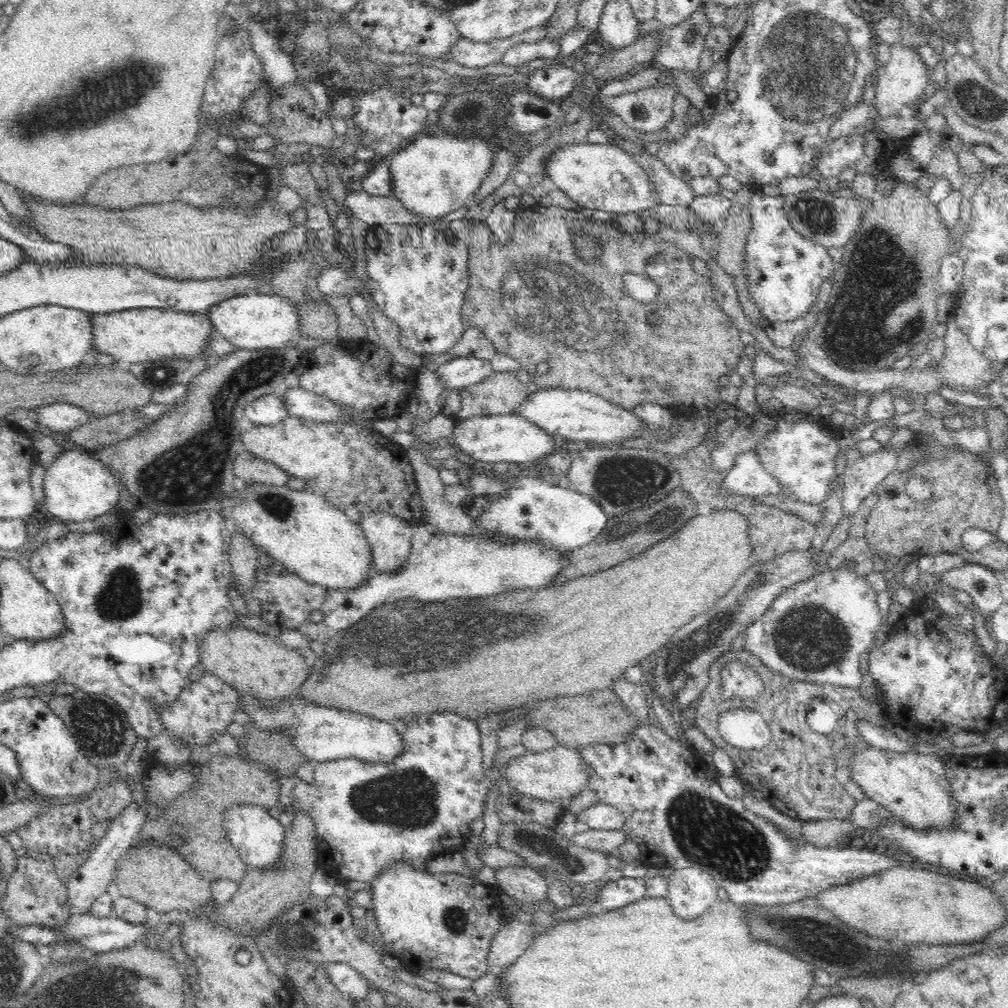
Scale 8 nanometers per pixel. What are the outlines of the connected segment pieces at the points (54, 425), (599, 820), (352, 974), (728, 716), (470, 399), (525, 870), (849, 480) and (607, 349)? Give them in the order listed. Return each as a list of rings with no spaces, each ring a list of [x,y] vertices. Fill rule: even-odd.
[[[54,402],[31,411],[36,421],[55,433],[67,433],[92,420],[83,408],[66,402]]]
[[[596,802],[579,814],[578,822],[592,830],[620,830],[625,825],[625,818],[615,806]]]
[[[326,963],[325,967],[331,981],[352,1000],[362,1000],[368,994],[370,982],[349,964]]]
[[[727,704],[727,711],[722,711],[719,714],[717,727],[723,739],[738,749],[758,751],[771,742],[772,732],[768,723],[764,722],[761,714],[744,709],[742,704]]]
[[[494,371],[482,382],[459,390],[461,406],[455,421],[514,414],[530,394],[527,384],[522,383],[516,374],[516,371]]]
[[[509,866],[495,870],[497,884],[504,893],[522,903],[538,906],[549,899],[546,879],[530,867]]]
[[[883,449],[863,455],[862,460],[866,466],[858,470],[846,469],[843,473],[843,498],[841,508],[844,516],[853,517],[867,496],[875,492],[877,486],[888,476],[890,471],[896,469],[896,462],[902,449]]]
[[[534,204],[532,207],[526,208],[526,210],[518,207],[516,209],[517,218],[513,224],[513,235],[509,243],[494,241],[485,220],[472,222],[469,231],[470,242],[468,242],[467,246],[467,250],[469,251],[470,288],[468,288],[465,294],[461,308],[462,322],[468,327],[480,327],[480,330],[486,335],[486,338],[490,342],[493,342],[497,352],[508,354],[509,357],[519,362],[521,368],[529,372],[531,381],[538,387],[544,387],[546,389],[562,387],[570,390],[582,389],[583,391],[590,391],[601,396],[604,400],[630,411],[637,404],[646,401],[656,402],[662,406],[685,406],[687,408],[694,408],[695,410],[701,410],[707,407],[715,409],[721,403],[718,400],[718,380],[724,374],[736,370],[736,364],[738,364],[740,354],[744,350],[744,342],[740,340],[740,334],[742,333],[732,325],[732,321],[729,321],[728,315],[716,303],[714,295],[712,295],[713,284],[710,278],[697,274],[692,269],[691,260],[693,257],[691,254],[676,247],[676,244],[670,241],[661,241],[658,236],[649,235],[644,231],[634,232],[632,218],[626,220],[624,216],[620,215],[589,209],[584,210],[583,214],[581,214],[576,210],[564,210],[554,206],[543,208],[538,204]],[[578,234],[590,234],[599,240],[599,242],[602,242],[603,248],[601,255],[595,261],[586,264],[586,261],[582,257],[576,255],[574,240],[576,240]],[[628,273],[640,274],[656,282],[659,287],[658,298],[652,300],[652,302],[648,302],[648,304],[642,304],[634,300],[627,294],[626,284],[624,284],[623,280],[624,274]],[[650,312],[656,313],[659,316],[659,325],[650,326],[646,322],[646,315]],[[540,362],[548,363],[549,369],[545,374],[538,374],[536,371],[536,366]]]

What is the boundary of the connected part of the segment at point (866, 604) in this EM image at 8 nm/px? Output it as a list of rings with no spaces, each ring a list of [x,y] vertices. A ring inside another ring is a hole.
[[[841,566],[836,570],[827,568],[805,581],[789,586],[780,594],[762,615],[762,619],[755,621],[744,632],[744,650],[756,656],[775,674],[782,674],[792,681],[858,690],[863,680],[858,665],[860,655],[875,644],[875,634],[882,625],[881,608],[876,595],[866,576]]]

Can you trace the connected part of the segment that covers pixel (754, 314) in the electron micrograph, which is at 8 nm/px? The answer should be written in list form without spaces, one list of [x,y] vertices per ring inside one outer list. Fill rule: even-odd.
[[[742,186],[731,198],[732,206],[729,210],[729,215],[723,219],[719,225],[719,231],[716,234],[716,252],[713,254],[717,259],[717,263],[727,273],[728,276],[732,276],[736,285],[735,291],[738,294],[738,302],[742,307],[744,314],[752,322],[752,324],[758,326],[760,320],[764,320],[762,313],[756,308],[756,304],[753,303],[751,296],[747,293],[748,279],[744,275],[744,259],[745,259],[745,246],[747,243],[748,235],[751,231],[751,213],[749,212],[749,203],[755,192],[752,189]]]

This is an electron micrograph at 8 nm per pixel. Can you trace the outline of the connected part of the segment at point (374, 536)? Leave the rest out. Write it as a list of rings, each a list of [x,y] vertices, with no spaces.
[[[381,511],[368,513],[358,525],[368,539],[374,569],[391,573],[406,562],[411,551],[412,524]]]

